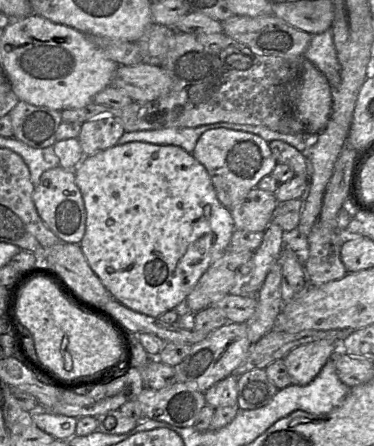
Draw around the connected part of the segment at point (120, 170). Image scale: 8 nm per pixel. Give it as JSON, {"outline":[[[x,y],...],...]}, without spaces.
{"outline":[[[130,141],[124,144],[115,144],[92,155],[84,156],[80,164],[74,169],[74,175],[75,183],[84,201],[86,213],[85,233],[79,245],[89,266],[112,297],[136,312],[156,318],[171,309],[182,310],[187,295],[199,278],[210,264],[229,247],[230,238],[235,230],[232,214],[218,200],[205,167],[193,157],[192,153],[186,152],[180,146]]]}

